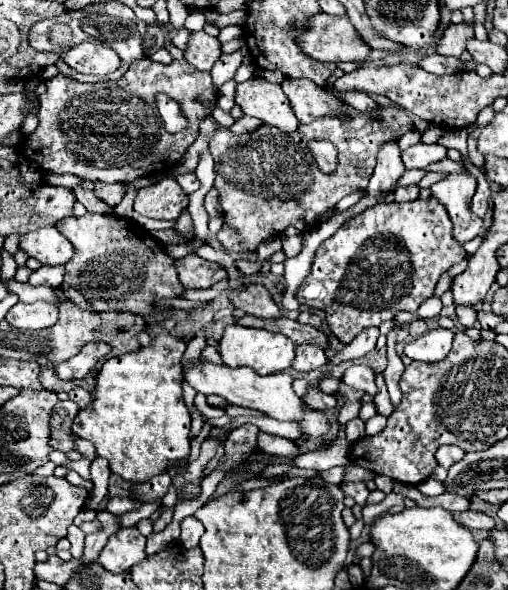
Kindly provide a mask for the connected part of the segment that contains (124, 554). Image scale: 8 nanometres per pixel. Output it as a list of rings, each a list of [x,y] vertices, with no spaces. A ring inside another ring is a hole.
[[[120,529],[108,539],[98,561],[112,573],[128,573],[134,565],[146,559],[146,537],[136,529]]]

